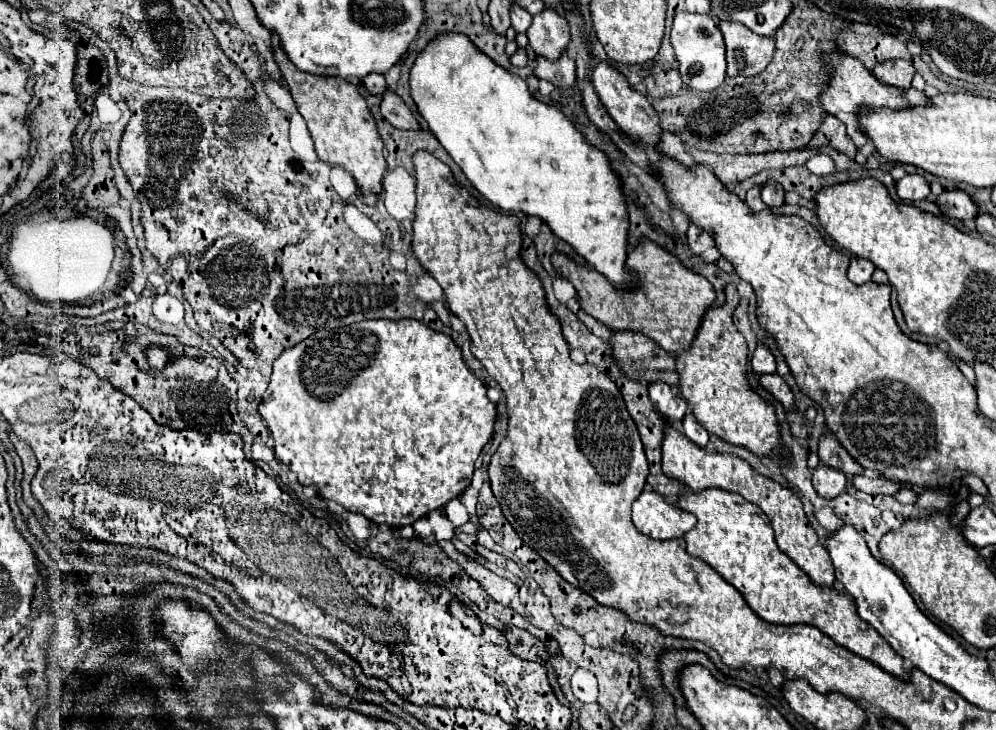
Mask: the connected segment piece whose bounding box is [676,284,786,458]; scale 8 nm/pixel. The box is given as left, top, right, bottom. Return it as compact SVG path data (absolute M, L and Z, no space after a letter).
M728 284L725 293L726 303L706 312L692 348L676 356L680 368L680 390L692 406L696 420L710 434L716 434L724 442L744 446L756 456L782 456L786 448L780 438L776 410L752 390L748 382L748 346L732 322L732 312L740 302L740 294L734 284Z

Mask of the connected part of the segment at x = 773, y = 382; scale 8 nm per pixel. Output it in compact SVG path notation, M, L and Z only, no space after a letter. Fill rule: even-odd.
M764 374L760 378L762 386L776 398L784 404L786 410L790 410L790 406L794 406L794 396L792 396L792 390L786 386L786 382L778 376L778 374Z

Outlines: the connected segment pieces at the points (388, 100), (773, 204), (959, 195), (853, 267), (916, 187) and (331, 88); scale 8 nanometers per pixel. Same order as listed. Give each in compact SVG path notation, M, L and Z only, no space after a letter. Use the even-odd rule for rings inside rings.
M388 90L382 98L382 104L380 104L380 112L382 116L396 128L400 130L418 130L420 124L418 120L414 118L412 110L402 102L400 96L396 96L392 90Z
M768 182L762 188L762 200L768 208L778 208L784 204L784 190L780 190L780 186L776 186L776 182Z
M960 188L944 190L942 194L936 196L936 204L946 218L956 218L956 220L962 220L968 224L974 222L976 210L978 210L976 204L972 202L972 198Z
M852 258L850 260L850 266L848 266L848 278L854 282L854 284L866 284L870 280L874 272L874 266L870 260L866 258Z
M906 174L902 180L896 182L896 194L904 202L924 200L930 194L930 186L920 174Z
M272 36L274 60L290 88L290 94L296 102L298 112L306 118L308 130L312 134L316 154L326 164L340 164L356 178L356 184L362 192L378 194L382 190L382 178L386 172L386 158L382 154L384 146L380 142L376 122L366 110L366 98L356 92L358 88L344 78L324 78L316 74L304 74L292 66L288 54L280 46L280 38Z

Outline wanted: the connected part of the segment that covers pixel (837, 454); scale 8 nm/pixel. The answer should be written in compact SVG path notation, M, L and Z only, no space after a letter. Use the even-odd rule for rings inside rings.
M826 430L818 442L818 456L820 456L820 462L842 470L848 478L864 472L864 468L860 464L856 464L856 460L840 446L840 442L834 438L834 434L830 430Z

